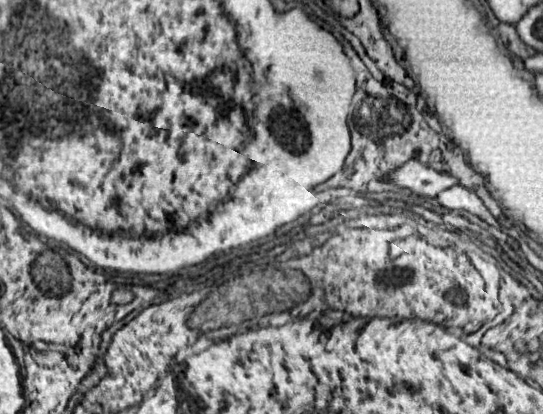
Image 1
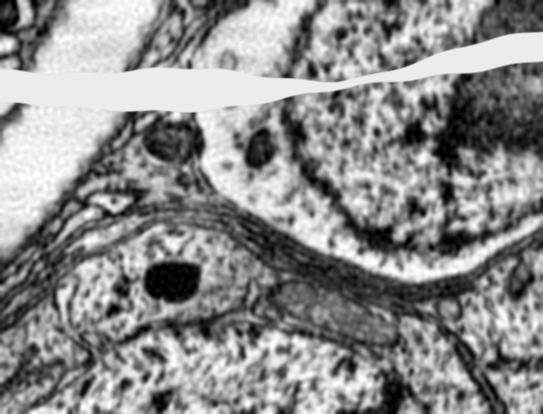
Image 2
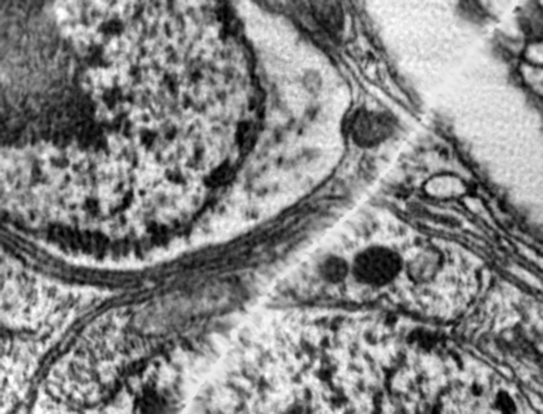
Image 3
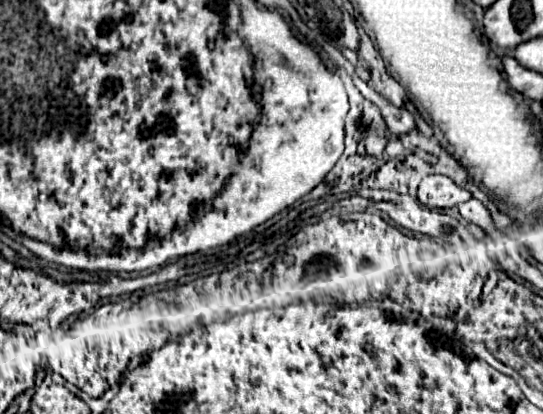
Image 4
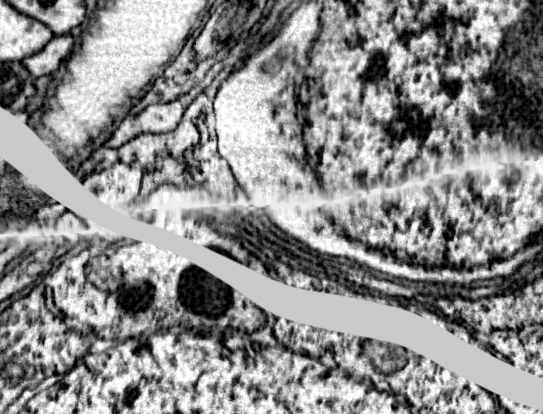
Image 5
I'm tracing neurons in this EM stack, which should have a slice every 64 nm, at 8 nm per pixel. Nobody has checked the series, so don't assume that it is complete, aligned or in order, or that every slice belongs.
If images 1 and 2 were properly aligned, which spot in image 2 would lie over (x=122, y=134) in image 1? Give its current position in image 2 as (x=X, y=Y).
(x=444, y=142)

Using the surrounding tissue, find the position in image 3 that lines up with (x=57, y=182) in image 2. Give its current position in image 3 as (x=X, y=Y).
(x=489, y=167)

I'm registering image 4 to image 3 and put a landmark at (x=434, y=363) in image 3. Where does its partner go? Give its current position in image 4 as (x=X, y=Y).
(x=438, y=365)

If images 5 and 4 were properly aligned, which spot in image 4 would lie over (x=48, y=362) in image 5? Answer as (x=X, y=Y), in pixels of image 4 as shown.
(x=486, y=334)

